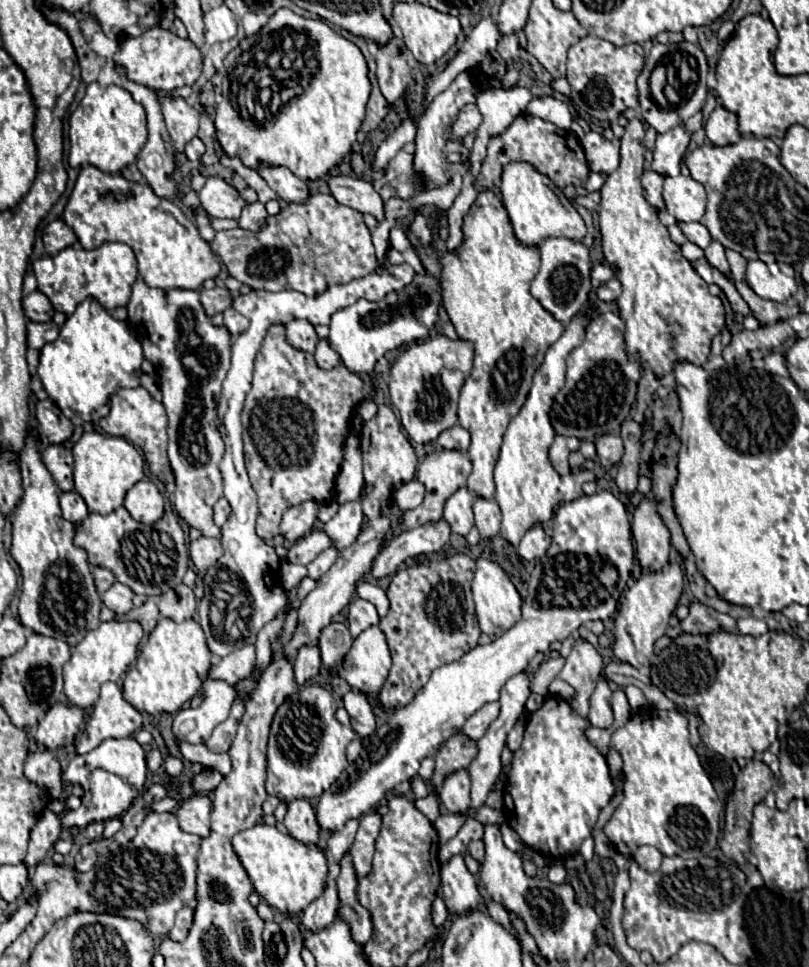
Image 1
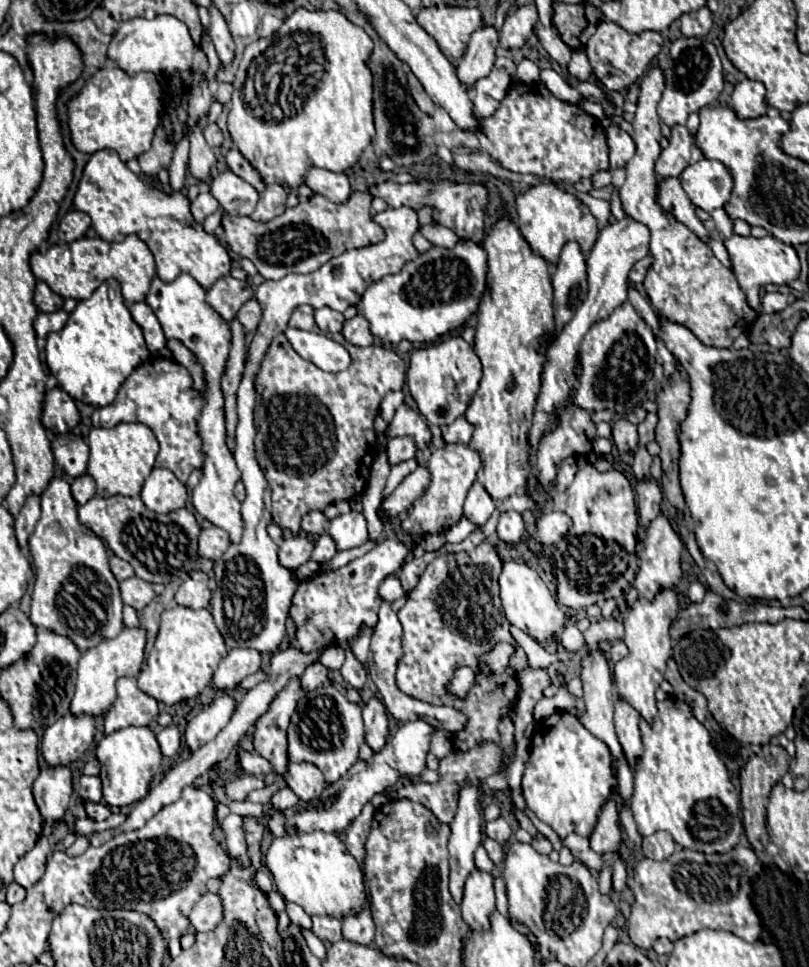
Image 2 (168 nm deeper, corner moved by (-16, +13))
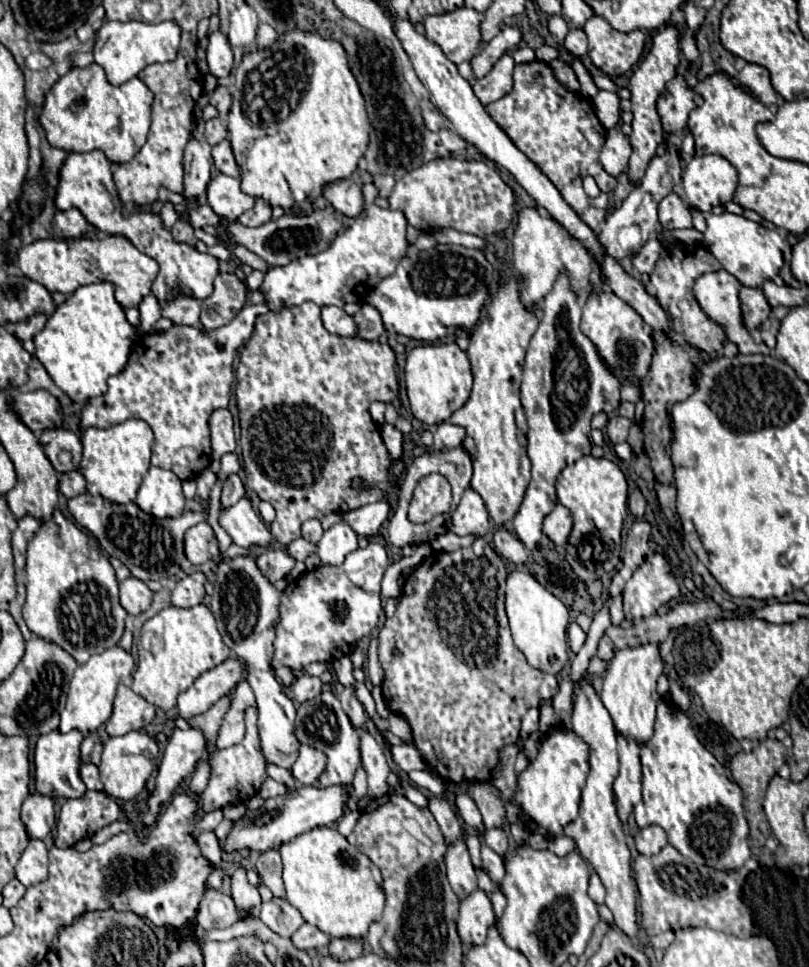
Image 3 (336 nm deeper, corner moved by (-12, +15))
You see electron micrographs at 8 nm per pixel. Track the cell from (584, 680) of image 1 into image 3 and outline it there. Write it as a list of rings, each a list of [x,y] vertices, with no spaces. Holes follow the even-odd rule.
[[[584,682],[574,696],[574,712],[572,712],[572,730],[592,748],[590,756],[590,774],[586,786],[582,790],[580,816],[570,822],[560,836],[568,836],[576,842],[576,848],[582,858],[586,858],[594,870],[598,872],[604,888],[606,888],[606,906],[614,914],[616,926],[628,936],[636,936],[636,884],[632,880],[630,868],[630,850],[626,846],[626,834],[622,830],[622,822],[616,812],[614,800],[614,780],[618,776],[618,750],[616,750],[616,728],[614,722],[604,708],[600,694],[590,682]]]

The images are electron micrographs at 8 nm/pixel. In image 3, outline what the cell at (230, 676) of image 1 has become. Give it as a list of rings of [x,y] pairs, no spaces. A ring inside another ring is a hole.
[[[234,656],[220,666],[204,672],[186,692],[178,696],[180,716],[188,718],[208,710],[216,700],[232,694],[242,678],[242,662]]]

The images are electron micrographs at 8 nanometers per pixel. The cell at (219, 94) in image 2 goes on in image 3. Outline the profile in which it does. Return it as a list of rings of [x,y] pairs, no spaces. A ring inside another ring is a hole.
[[[216,86],[214,92],[210,94],[210,104],[218,108],[218,112],[220,112],[220,120],[226,120],[228,108],[230,108],[230,104],[232,104],[228,88],[226,88],[226,86]]]

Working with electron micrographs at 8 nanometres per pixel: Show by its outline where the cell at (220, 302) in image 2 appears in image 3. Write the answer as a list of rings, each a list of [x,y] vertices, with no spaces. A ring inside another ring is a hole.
[[[222,272],[214,280],[214,292],[200,300],[202,314],[200,322],[206,330],[216,330],[220,326],[226,326],[246,304],[248,288],[246,284],[236,276]]]

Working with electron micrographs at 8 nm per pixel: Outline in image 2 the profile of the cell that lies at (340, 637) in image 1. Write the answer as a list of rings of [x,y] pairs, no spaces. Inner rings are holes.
[[[346,648],[346,662],[340,668],[340,674],[344,676],[344,680],[348,684],[352,684],[356,690],[362,690],[362,686],[366,684],[366,668],[354,658],[354,654],[350,652],[350,648]]]

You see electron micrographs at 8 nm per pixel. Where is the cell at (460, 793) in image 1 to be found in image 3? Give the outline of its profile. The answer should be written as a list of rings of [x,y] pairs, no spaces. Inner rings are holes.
[[[462,838],[454,840],[448,846],[446,852],[446,868],[448,868],[448,882],[458,898],[464,898],[468,892],[474,892],[478,888],[476,884],[476,872],[470,862],[468,848]]]

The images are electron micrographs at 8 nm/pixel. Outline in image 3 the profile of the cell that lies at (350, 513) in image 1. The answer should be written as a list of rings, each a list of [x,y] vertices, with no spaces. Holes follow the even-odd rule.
[[[338,522],[324,532],[322,540],[316,546],[318,546],[318,556],[322,564],[340,566],[346,554],[358,548],[358,536],[346,522]]]

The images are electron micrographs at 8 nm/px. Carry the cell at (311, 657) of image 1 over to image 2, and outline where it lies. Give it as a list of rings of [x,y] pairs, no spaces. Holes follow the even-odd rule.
[[[320,662],[312,664],[310,668],[306,668],[304,674],[302,674],[302,678],[300,678],[300,686],[302,686],[302,690],[308,692],[308,690],[316,690],[316,688],[320,688],[320,686],[326,682],[326,674],[328,674],[328,670],[326,670]]]

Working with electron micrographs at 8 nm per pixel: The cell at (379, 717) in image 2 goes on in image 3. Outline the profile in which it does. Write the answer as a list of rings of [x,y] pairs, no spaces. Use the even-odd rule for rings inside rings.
[[[368,728],[366,732],[360,734],[360,750],[362,750],[362,764],[368,774],[368,796],[370,798],[384,796],[388,792],[386,778],[390,774],[390,766],[382,744],[378,744],[376,736],[370,734]]]

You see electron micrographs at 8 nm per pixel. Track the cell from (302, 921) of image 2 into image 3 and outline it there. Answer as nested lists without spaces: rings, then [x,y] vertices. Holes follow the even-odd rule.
[[[268,850],[262,852],[258,862],[256,862],[260,880],[264,886],[268,886],[272,890],[272,894],[276,898],[284,898],[284,884],[282,884],[282,864],[280,864],[280,854],[276,850]]]

